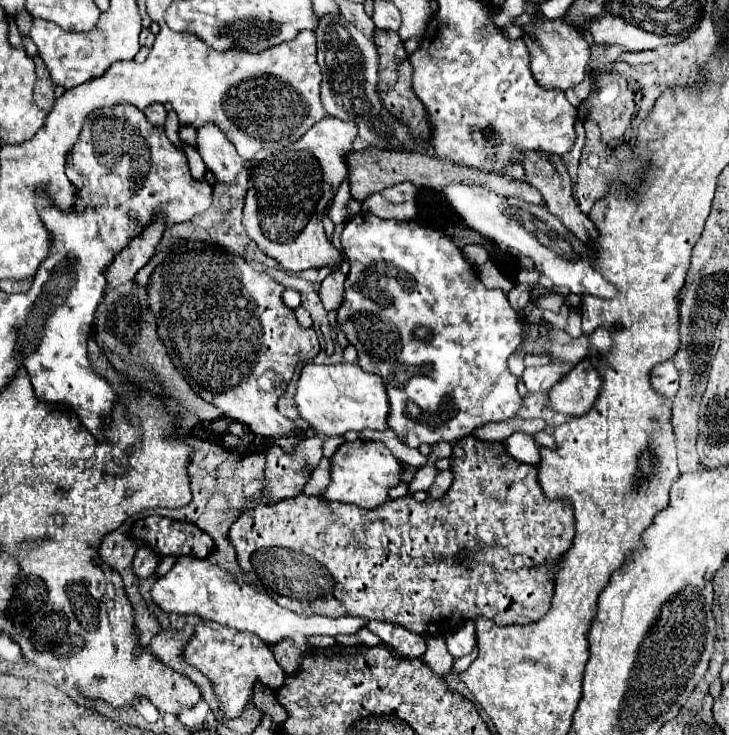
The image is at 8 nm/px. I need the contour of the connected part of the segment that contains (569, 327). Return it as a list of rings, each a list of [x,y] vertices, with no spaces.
[[[570,309],[570,317],[568,317],[568,321],[566,321],[566,333],[570,335],[570,337],[580,337],[582,335],[582,329],[580,329],[580,309]]]

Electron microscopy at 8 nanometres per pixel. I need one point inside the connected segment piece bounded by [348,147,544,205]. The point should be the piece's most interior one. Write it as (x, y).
(370, 172)

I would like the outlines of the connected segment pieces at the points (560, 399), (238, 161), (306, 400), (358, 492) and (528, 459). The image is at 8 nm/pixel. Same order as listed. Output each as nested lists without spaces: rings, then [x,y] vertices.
[[[580,361],[560,383],[548,393],[548,407],[564,415],[584,415],[592,409],[602,379],[590,361]]]
[[[206,123],[202,125],[202,129],[198,129],[196,147],[206,167],[214,173],[216,181],[220,183],[236,181],[242,169],[242,157],[236,153],[234,145],[214,123]]]
[[[306,363],[298,379],[294,399],[300,417],[306,419],[318,435],[330,437],[362,429],[384,431],[388,427],[386,417],[390,411],[390,401],[386,397],[384,383],[378,375],[366,373],[356,363],[340,363],[340,365]]]
[[[356,439],[352,443],[342,443],[332,461],[332,481],[322,493],[328,501],[352,503],[364,509],[374,509],[382,505],[388,497],[388,491],[400,481],[400,461],[390,453],[390,449],[376,441]]]
[[[514,433],[510,435],[504,443],[508,443],[506,447],[510,449],[508,453],[518,459],[520,463],[538,463],[538,445],[534,441],[534,437],[526,435],[526,433]]]

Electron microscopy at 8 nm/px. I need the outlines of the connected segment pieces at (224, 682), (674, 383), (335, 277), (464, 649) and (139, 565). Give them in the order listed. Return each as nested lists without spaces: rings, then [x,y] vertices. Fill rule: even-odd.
[[[204,621],[196,627],[194,637],[184,651],[184,659],[212,681],[226,719],[238,717],[242,713],[256,681],[262,681],[270,689],[278,689],[284,683],[284,671],[280,669],[270,647],[262,639],[254,637],[252,633],[222,627],[214,621]]]
[[[672,361],[666,363],[658,363],[652,369],[652,387],[662,393],[668,399],[674,399],[676,391],[678,391],[678,371],[674,367]]]
[[[336,269],[322,281],[322,285],[320,285],[320,299],[322,299],[326,311],[336,311],[338,305],[342,305],[344,279],[346,277]]]
[[[466,621],[460,629],[456,629],[454,633],[450,633],[446,637],[446,643],[448,643],[448,651],[458,659],[458,657],[464,657],[468,655],[474,645],[476,645],[476,637],[474,637],[474,623],[472,621]]]
[[[144,545],[136,551],[134,573],[138,575],[138,579],[146,579],[156,571],[160,561],[162,561],[162,557],[158,557],[158,553],[154,553],[154,549],[146,549],[146,545]]]

